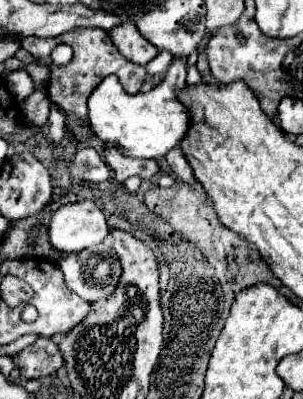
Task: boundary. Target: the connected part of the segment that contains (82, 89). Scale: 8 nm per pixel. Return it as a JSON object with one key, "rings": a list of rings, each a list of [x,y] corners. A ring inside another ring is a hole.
{"rings":[[[74,28],[66,34],[60,34],[56,38],[36,38],[36,36],[30,36],[30,38],[24,38],[22,44],[20,44],[24,50],[28,50],[32,56],[38,58],[40,64],[46,64],[50,66],[50,84],[48,84],[48,94],[50,94],[50,100],[62,108],[64,112],[72,112],[76,114],[80,120],[88,120],[88,96],[92,94],[94,86],[98,86],[106,76],[110,74],[116,74],[120,78],[120,84],[122,88],[128,92],[128,94],[138,94],[142,90],[142,84],[146,80],[146,68],[142,66],[134,66],[132,62],[126,62],[126,58],[122,58],[122,54],[118,54],[118,48],[114,46],[110,34],[102,28]],[[58,44],[70,44],[72,50],[74,50],[74,58],[70,64],[66,66],[52,66],[50,64],[50,52],[54,46]]]}

